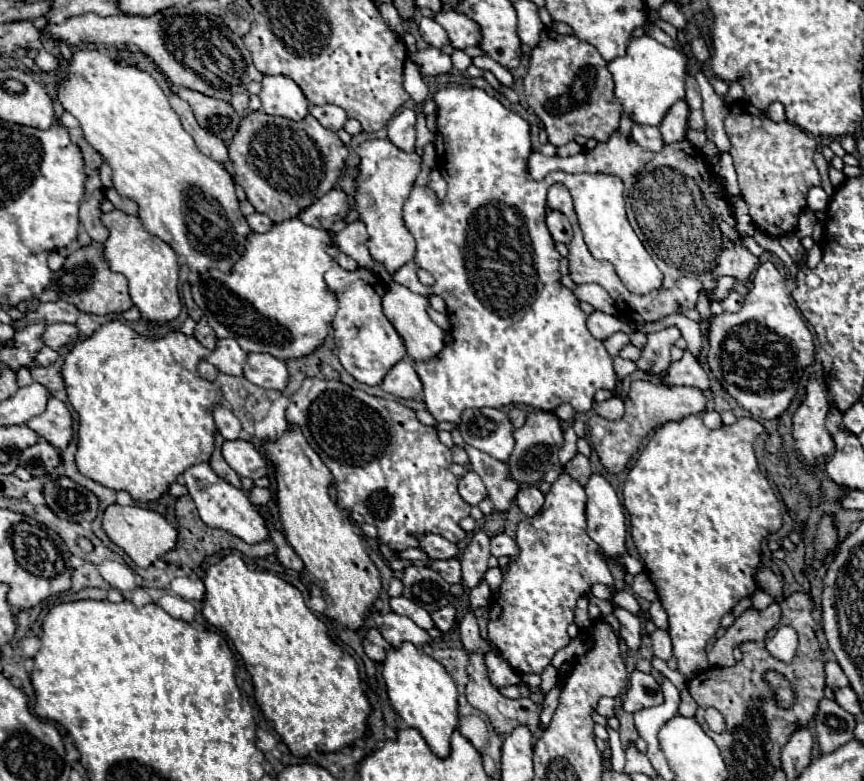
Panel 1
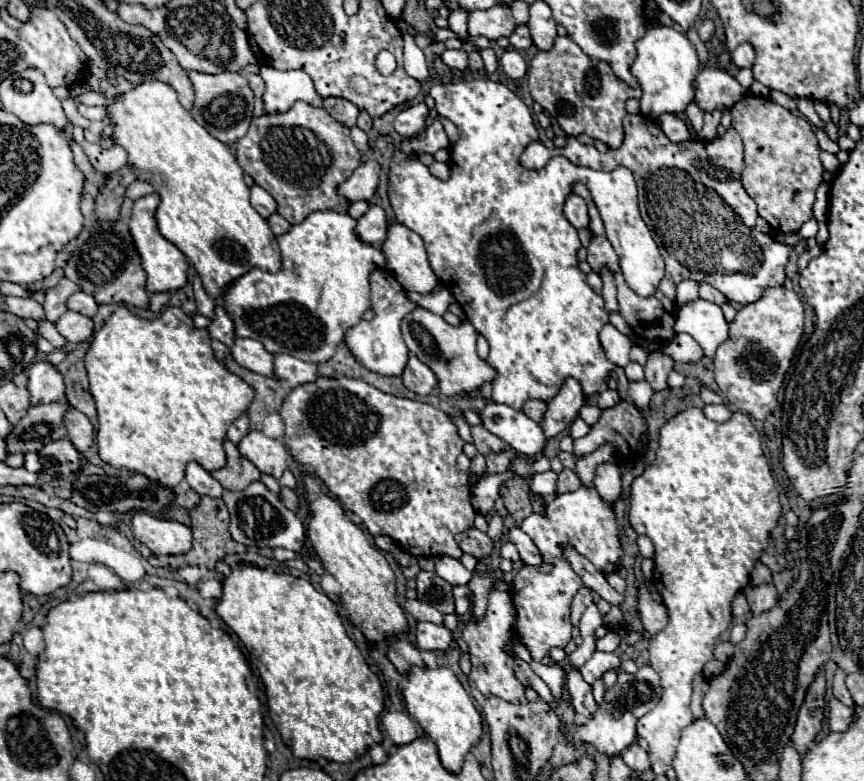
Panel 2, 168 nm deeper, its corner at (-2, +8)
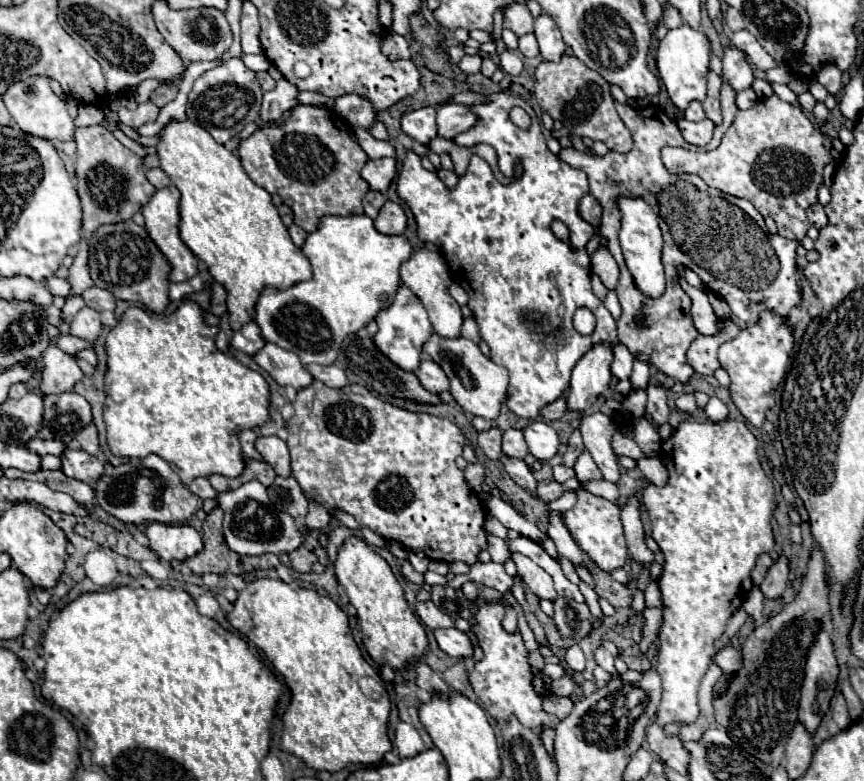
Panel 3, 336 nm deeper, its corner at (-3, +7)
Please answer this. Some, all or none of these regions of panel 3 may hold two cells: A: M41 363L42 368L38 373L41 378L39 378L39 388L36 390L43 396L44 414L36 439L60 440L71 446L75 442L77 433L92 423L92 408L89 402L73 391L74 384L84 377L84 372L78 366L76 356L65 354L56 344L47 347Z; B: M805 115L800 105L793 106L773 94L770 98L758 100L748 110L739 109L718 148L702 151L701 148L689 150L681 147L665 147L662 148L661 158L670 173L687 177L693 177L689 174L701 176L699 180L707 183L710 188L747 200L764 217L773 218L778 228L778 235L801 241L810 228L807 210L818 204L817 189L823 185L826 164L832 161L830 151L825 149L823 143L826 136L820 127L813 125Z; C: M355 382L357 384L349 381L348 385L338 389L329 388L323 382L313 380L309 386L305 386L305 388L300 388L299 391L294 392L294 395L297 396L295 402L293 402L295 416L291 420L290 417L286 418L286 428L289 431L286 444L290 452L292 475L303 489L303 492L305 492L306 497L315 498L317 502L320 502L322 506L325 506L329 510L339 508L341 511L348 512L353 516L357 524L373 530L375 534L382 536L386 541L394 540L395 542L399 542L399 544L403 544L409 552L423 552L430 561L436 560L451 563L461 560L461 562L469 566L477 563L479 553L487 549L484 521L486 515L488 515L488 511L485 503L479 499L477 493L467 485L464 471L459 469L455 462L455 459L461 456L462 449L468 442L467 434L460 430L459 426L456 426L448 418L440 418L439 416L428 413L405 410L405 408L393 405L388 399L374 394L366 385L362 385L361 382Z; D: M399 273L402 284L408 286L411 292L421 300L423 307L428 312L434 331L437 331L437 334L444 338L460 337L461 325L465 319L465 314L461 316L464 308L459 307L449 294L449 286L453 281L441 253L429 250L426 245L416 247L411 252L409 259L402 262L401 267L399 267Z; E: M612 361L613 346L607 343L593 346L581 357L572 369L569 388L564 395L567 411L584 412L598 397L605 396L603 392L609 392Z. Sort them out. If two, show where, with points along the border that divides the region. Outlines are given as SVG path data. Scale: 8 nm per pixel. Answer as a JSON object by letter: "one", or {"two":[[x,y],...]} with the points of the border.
{"A":{"two":[[72,391],[49,393],[43,396]]},"B":"one","C":"one","D":"one","E":"one"}

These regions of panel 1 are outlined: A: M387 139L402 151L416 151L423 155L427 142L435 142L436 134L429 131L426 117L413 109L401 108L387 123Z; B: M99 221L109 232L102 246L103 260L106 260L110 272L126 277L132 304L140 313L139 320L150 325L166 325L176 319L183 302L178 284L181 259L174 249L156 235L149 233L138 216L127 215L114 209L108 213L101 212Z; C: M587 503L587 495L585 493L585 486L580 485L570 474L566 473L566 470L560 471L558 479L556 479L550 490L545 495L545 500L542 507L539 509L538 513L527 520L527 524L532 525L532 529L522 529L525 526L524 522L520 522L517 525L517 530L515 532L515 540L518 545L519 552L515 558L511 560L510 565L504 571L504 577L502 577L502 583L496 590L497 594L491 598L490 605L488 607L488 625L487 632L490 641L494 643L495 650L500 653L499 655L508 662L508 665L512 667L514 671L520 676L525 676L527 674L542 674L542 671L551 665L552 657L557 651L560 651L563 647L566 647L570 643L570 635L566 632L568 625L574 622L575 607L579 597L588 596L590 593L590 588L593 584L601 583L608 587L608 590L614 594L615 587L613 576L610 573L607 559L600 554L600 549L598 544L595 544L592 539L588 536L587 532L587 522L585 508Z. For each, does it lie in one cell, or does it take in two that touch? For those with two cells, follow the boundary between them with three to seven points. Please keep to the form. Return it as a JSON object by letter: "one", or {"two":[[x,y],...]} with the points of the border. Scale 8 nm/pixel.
{"A":{"two":[[417,114],[414,126],[416,135],[415,149]]},"B":"one","C":"one"}

